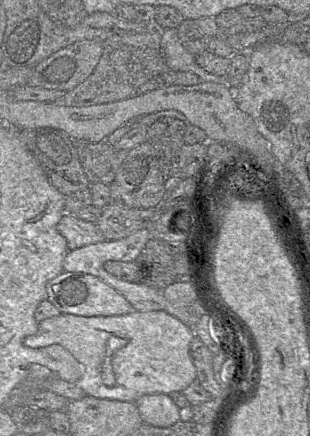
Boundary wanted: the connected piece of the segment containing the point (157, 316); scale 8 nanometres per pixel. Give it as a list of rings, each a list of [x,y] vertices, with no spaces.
[[[164,310],[140,312],[134,311],[130,314],[119,316],[96,316],[84,317],[72,314],[60,314],[43,320],[38,323],[38,330],[35,334],[27,336],[23,344],[28,348],[40,349],[43,353],[51,358],[61,361],[57,364],[57,371],[59,379],[74,383],[80,387],[88,396],[98,399],[116,400],[122,402],[135,402],[143,395],[150,394],[172,394],[173,392],[182,392],[192,382],[196,380],[196,368],[190,356],[190,344],[194,339],[193,330],[183,324],[179,319],[170,315]]]

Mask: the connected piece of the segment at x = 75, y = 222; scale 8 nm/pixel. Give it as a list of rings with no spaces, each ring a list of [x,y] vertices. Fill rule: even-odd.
[[[71,214],[63,215],[57,224],[57,229],[65,237],[68,250],[106,240],[95,223],[84,221]]]

